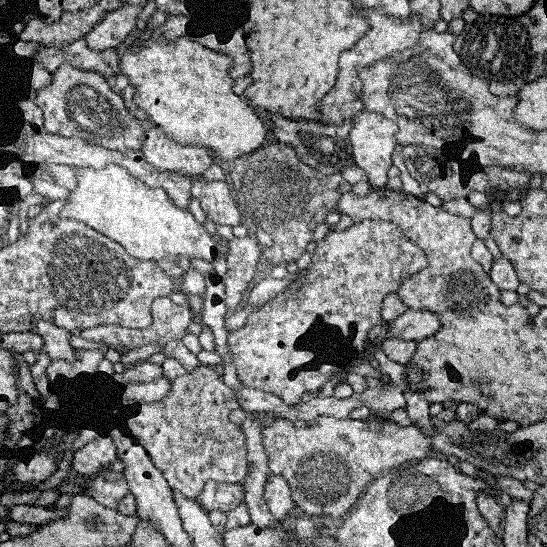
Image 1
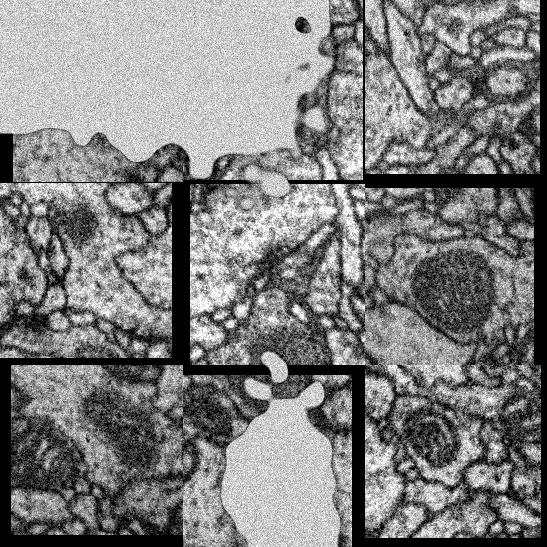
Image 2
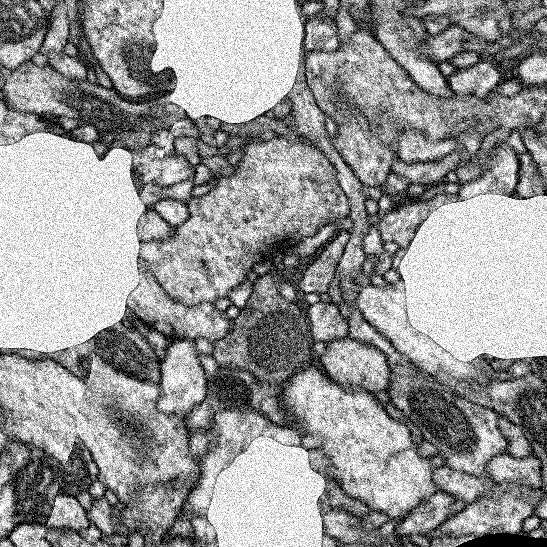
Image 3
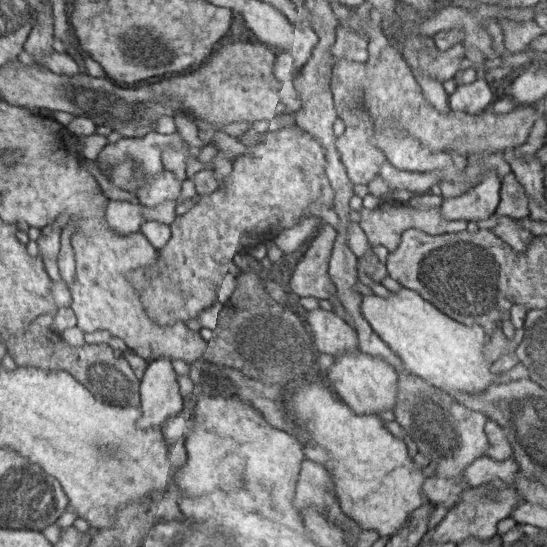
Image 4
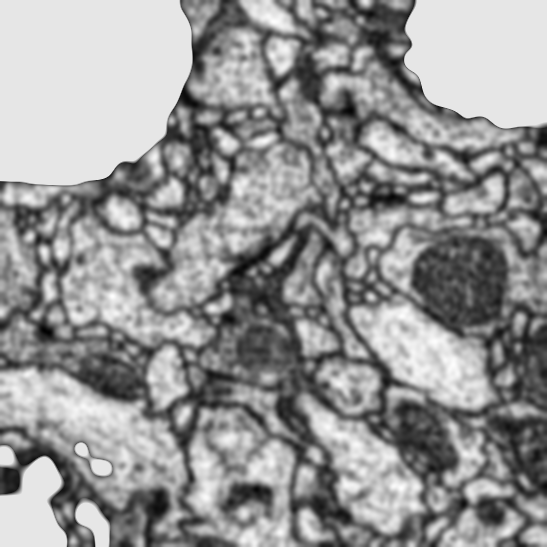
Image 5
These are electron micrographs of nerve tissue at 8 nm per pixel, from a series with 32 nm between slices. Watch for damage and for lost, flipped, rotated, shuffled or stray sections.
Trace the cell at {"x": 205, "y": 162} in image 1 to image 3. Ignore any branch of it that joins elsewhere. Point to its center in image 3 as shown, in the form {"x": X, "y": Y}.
{"x": 353, "y": 365}

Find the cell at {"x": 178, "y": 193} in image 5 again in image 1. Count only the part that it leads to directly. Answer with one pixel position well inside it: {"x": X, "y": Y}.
{"x": 398, "y": 350}

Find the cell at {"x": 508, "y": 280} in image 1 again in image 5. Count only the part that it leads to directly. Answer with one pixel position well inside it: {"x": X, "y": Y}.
{"x": 45, "y": 224}

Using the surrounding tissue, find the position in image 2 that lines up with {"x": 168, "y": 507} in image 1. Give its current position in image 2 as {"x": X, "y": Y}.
{"x": 395, "y": 43}

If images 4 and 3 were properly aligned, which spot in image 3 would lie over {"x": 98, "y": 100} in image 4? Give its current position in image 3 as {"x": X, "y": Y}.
{"x": 102, "y": 108}

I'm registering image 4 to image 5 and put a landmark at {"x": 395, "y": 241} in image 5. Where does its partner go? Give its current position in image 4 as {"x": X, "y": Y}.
{"x": 401, "y": 243}

